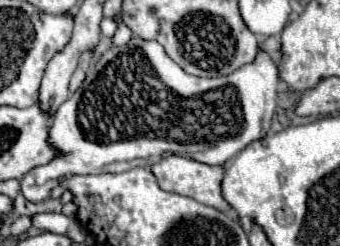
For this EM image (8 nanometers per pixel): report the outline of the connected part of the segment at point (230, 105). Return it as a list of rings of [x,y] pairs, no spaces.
[[[133,38],[127,46],[113,46],[89,70],[81,88],[59,106],[49,128],[49,144],[57,152],[47,164],[31,168],[21,178],[21,192],[31,202],[41,202],[49,192],[75,174],[125,172],[135,166],[153,166],[167,154],[179,154],[207,162],[211,166],[229,162],[247,142],[263,138],[275,114],[279,88],[279,70],[273,56],[259,48],[251,64],[241,66],[233,74],[219,78],[199,78],[187,74],[171,58],[167,58],[159,42],[143,42]]]

